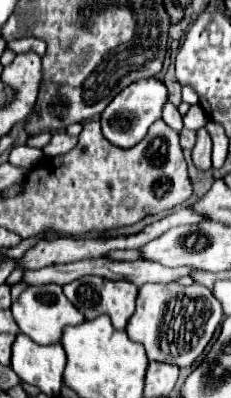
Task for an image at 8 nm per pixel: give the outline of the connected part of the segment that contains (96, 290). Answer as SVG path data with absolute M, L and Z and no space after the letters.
M86 275L64 285L64 295L86 319L106 313L114 329L120 331L134 313L136 293L138 287L130 281L110 281L96 275Z

